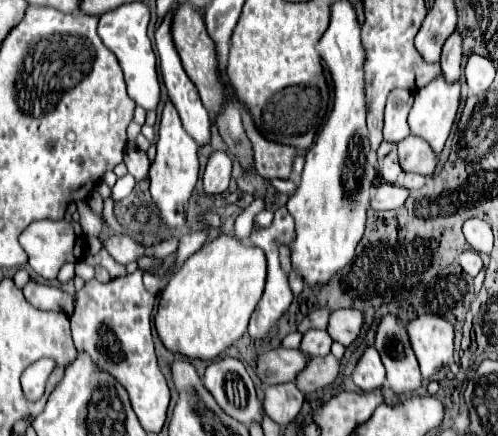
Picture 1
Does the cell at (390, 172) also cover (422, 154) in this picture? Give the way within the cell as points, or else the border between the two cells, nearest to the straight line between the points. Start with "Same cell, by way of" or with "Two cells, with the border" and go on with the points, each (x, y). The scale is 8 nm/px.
Two cells, with the border (397, 148), (399, 162), (401, 168), (405, 172)

